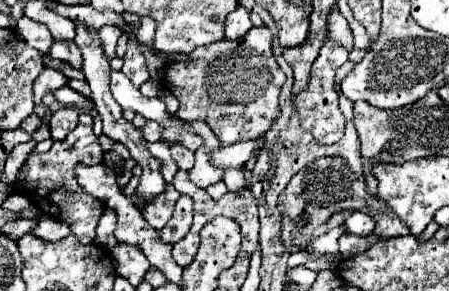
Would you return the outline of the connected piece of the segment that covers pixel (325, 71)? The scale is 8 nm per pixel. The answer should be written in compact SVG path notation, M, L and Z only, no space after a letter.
M325 39L317 59L313 61L311 67L311 75L309 75L309 83L303 91L299 91L295 95L295 107L299 111L301 117L301 125L305 131L309 131L311 135L315 135L317 141L339 141L343 137L345 131L345 117L339 109L339 101L337 101L337 93L333 91L333 83L335 83L335 71L349 59L349 51L339 45L337 41Z

